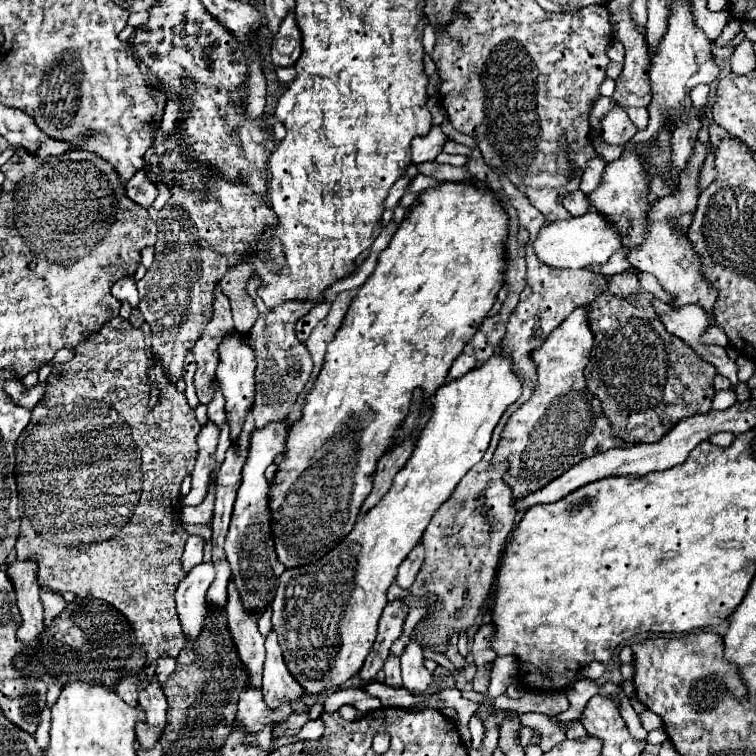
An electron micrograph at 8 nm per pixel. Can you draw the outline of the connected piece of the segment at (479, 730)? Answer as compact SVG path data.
M477 714L471 716L469 730L471 730L471 746L473 748L479 748L481 746L481 740L483 740L483 722L481 722L481 718Z

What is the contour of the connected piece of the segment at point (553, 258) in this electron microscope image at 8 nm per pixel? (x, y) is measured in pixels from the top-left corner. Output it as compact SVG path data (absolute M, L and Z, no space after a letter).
M587 212L579 218L569 218L561 222L547 224L539 230L537 240L533 242L535 254L541 262L557 268L589 268L589 266L601 266L605 264L613 252L617 252L621 244L621 236L617 236L617 228L613 224L607 224L605 216L597 212Z

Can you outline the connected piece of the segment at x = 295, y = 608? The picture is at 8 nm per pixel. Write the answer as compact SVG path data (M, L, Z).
M497 348L483 364L437 388L433 396L433 414L423 428L411 458L397 472L391 490L381 498L381 504L357 520L355 528L341 540L341 544L337 544L321 560L301 568L287 568L281 574L281 584L277 586L277 596L271 604L273 628L279 634L279 644L283 648L283 658L289 672L309 694L319 694L331 686L339 686L361 670L361 664L375 642L377 622L387 604L385 594L397 576L399 564L419 544L433 512L451 496L461 476L465 476L465 472L469 472L483 458L493 428L497 426L501 414L521 396L521 388L521 378L515 372L513 358L501 348Z

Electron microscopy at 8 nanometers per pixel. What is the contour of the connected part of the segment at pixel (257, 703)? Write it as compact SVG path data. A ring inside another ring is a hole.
M245 688L239 696L239 710L237 710L237 724L245 726L245 732L259 732L269 722L285 722L291 714L289 704L281 704L281 708L271 710L263 696L261 688Z

